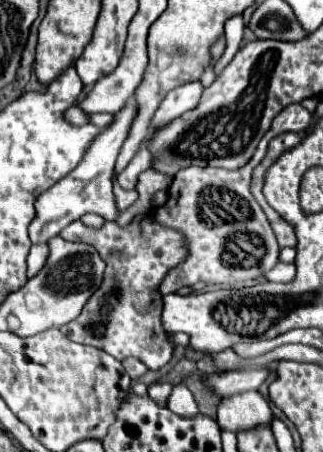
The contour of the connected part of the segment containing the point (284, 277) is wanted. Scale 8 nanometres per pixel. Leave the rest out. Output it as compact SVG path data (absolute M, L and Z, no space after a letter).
M279 261L271 271L267 271L265 275L269 281L277 281L277 283L289 283L295 277L295 263L283 263Z

